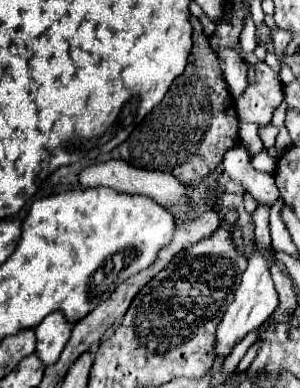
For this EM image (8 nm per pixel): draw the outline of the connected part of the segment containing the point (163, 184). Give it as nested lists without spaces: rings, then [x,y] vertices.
[[[109,160],[109,162],[103,162],[103,164],[95,164],[95,166],[89,166],[81,172],[79,176],[79,182],[87,188],[95,188],[95,186],[109,186],[117,192],[127,192],[127,194],[143,194],[143,196],[149,196],[153,200],[157,200],[161,206],[167,206],[171,208],[173,216],[175,218],[185,218],[189,214],[189,206],[185,202],[185,186],[175,180],[171,174],[165,174],[165,172],[153,172],[153,170],[141,170],[141,168],[135,168],[135,166],[129,166],[127,162],[117,162],[117,160]]]

